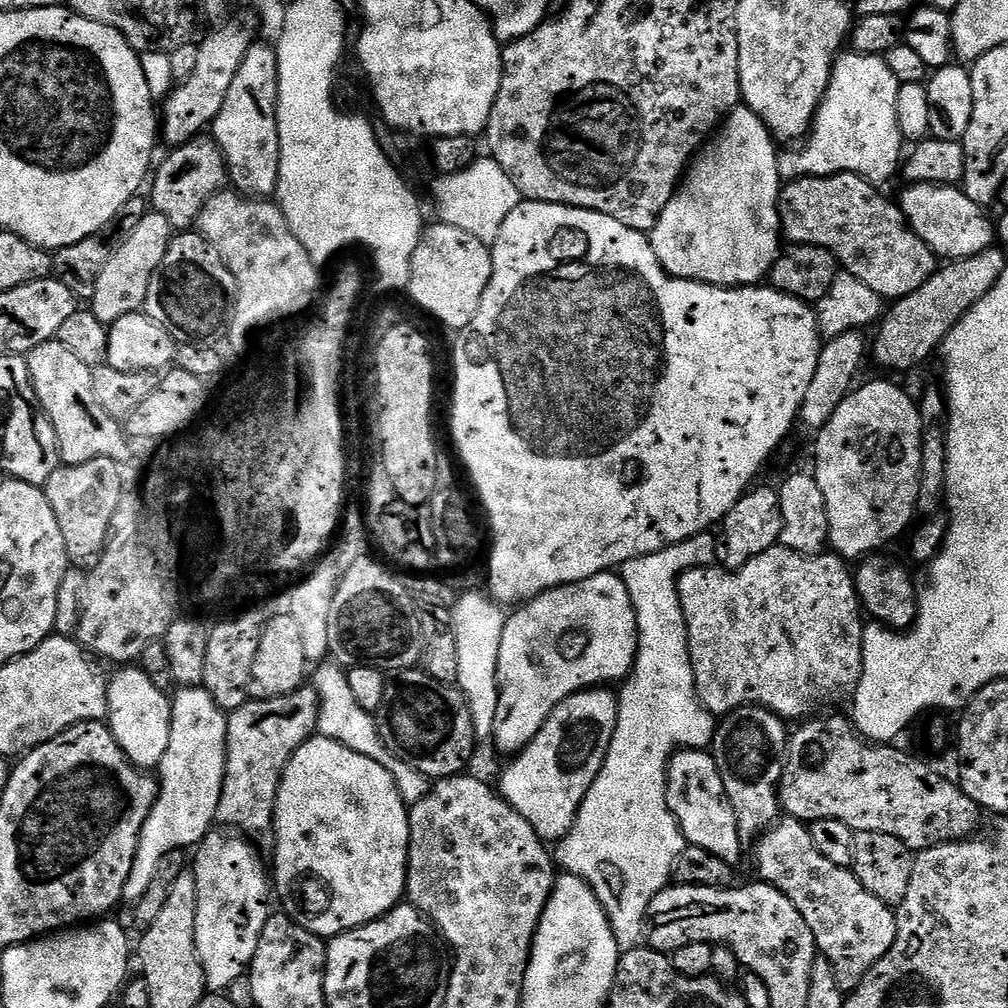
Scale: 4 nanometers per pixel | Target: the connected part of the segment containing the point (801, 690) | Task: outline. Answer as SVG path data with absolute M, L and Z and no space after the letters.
M777 546L770 550L762 550L758 558L750 558L746 566L729 570L719 566L706 568L686 568L680 573L677 580L678 598L682 606L682 614L686 622L686 634L688 635L689 665L694 670L694 682L696 683L696 696L700 703L717 718L723 718L735 708L743 708L745 704L759 704L769 708L785 721L799 721L813 715L815 708L823 704L836 704L839 700L847 701L853 695L860 681L860 675L864 669L862 662L862 638L864 637L865 617L862 615L860 597L856 594L856 582L853 573L848 572L849 565L841 557L835 554L821 554L819 556L807 556L801 552L795 552L783 546Z

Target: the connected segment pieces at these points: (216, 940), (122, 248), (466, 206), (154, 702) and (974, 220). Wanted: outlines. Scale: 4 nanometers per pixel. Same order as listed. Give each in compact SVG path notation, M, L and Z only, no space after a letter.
M213 830L195 845L196 857L193 858L190 864L190 870L194 874L194 886L196 887L196 913L194 914L194 942L196 943L196 953L202 962L202 970L204 971L205 985L213 992L224 992L228 990L231 984L236 984L245 979L249 966L254 958L254 950L258 950L258 938L262 938L262 930L266 926L270 909L268 909L268 892L270 896L270 872L264 869L265 857L262 855L259 848L249 837L235 830Z
M148 210L145 211L142 222L138 222L138 226L134 226L134 230L126 234L122 243L113 247L110 258L106 258L106 266L102 266L98 274L98 282L90 297L90 310L103 324L111 326L118 318L144 308L150 278L154 270L158 270L162 258L166 258L166 250L173 235L174 229L166 214Z
M477 158L468 168L441 175L439 179L432 188L436 208L440 211L439 223L458 226L466 230L466 234L474 234L474 238L485 242L498 238L502 222L506 222L506 218L510 218L512 211L522 202L518 186L510 182L510 174L506 174L506 170L502 170L502 166L491 158Z
M124 666L119 670L120 672L111 673L110 679L108 681L108 714L106 717L106 723L108 729L114 734L114 738L118 742L118 746L122 746L122 750L128 757L132 760L133 764L145 769L152 770L155 769L162 762L162 758L166 754L166 746L170 746L170 726L172 725L172 701L170 699L169 693L164 693L165 689L161 685L153 682L150 677L145 674L144 669L139 666Z
M908 184L898 197L908 225L941 261L970 258L994 244L994 220L981 205L970 202L963 187L950 184Z

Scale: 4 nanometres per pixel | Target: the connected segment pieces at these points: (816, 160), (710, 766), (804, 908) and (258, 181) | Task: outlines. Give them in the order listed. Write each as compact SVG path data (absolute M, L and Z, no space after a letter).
M851 50L845 51L843 54L836 57L836 62L832 66L832 77L828 83L826 94L822 98L820 107L816 109L816 118L812 122L812 127L806 139L799 145L797 152L779 153L780 158L780 179L787 182L789 180L801 180L803 176L833 176L834 174L842 174L849 172L855 176L861 176L862 179L870 181L871 184L884 186L884 183L891 178L892 175L897 175L898 169L902 164L902 151L900 152L900 144L902 145L902 137L898 130L898 90L900 89L898 78L894 78L894 70L890 70L890 66L886 66L883 56L867 56L861 52Z
M686 748L673 752L668 762L666 798L670 810L676 816L680 832L688 844L710 850L710 854L720 856L722 862L733 866L739 865L742 841L738 822L734 818L734 806L730 806L722 774L711 751Z
M777 819L776 823L759 837L756 846L756 868L760 871L759 879L763 883L773 884L778 890L782 890L782 894L786 894L786 898L790 898L790 902L794 902L798 914L806 918L810 934L814 934L819 955L830 962L840 989L845 994L855 993L862 977L894 946L895 911L878 898L874 898L874 894L870 894L870 890L862 886L862 882L851 868L838 866L820 853L809 825L803 820Z
M253 42L250 50L246 50L246 58L242 58L242 66L238 66L238 74L234 74L234 82L230 82L226 102L222 102L222 110L218 110L218 114L211 122L210 136L222 150L231 187L253 198L272 198L276 195L280 177L280 139L276 113L278 110L278 58L275 47L271 43L260 43Z

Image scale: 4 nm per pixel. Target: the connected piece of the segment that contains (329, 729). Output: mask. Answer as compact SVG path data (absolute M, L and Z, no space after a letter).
M321 663L313 673L312 686L316 689L319 696L319 714L316 727L319 735L336 740L340 744L345 744L350 750L354 750L363 756L369 756L372 760L378 761L380 765L394 778L394 782L400 791L400 797L404 803L411 806L417 804L426 793L428 793L430 784L425 777L421 776L415 768L402 766L399 756L389 750L380 736L380 730L376 727L375 717L358 706L357 699L350 689L348 673L344 671L337 663Z

